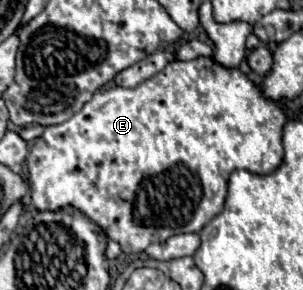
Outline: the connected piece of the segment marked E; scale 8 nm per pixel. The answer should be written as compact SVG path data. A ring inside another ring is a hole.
M204 56L196 58L196 60L190 60L190 62L174 60L162 72L154 74L152 78L138 84L136 88L112 86L108 90L96 92L92 96L92 100L88 104L84 104L84 108L80 112L76 112L76 116L68 118L62 124L54 124L54 126L44 128L44 134L40 138L36 138L32 150L26 158L28 174L32 174L32 180L30 180L32 204L38 210L58 210L58 208L64 208L64 206L74 206L74 208L82 210L90 220L94 220L108 234L110 240L120 242L124 254L138 254L138 252L146 250L150 244L164 242L170 236L186 234L186 232L200 232L200 228L204 228L204 224L208 224L214 216L218 216L222 212L224 200L226 200L228 176L234 170L248 170L248 172L254 172L254 174L274 172L284 160L284 150L282 150L284 124L286 124L284 110L274 100L264 98L262 90L254 82L250 82L248 76L244 72L240 72L238 68L224 68L216 60L204 58ZM242 106L248 106L248 120L246 120L244 114L240 114ZM238 124L244 124L244 128L240 130Z

